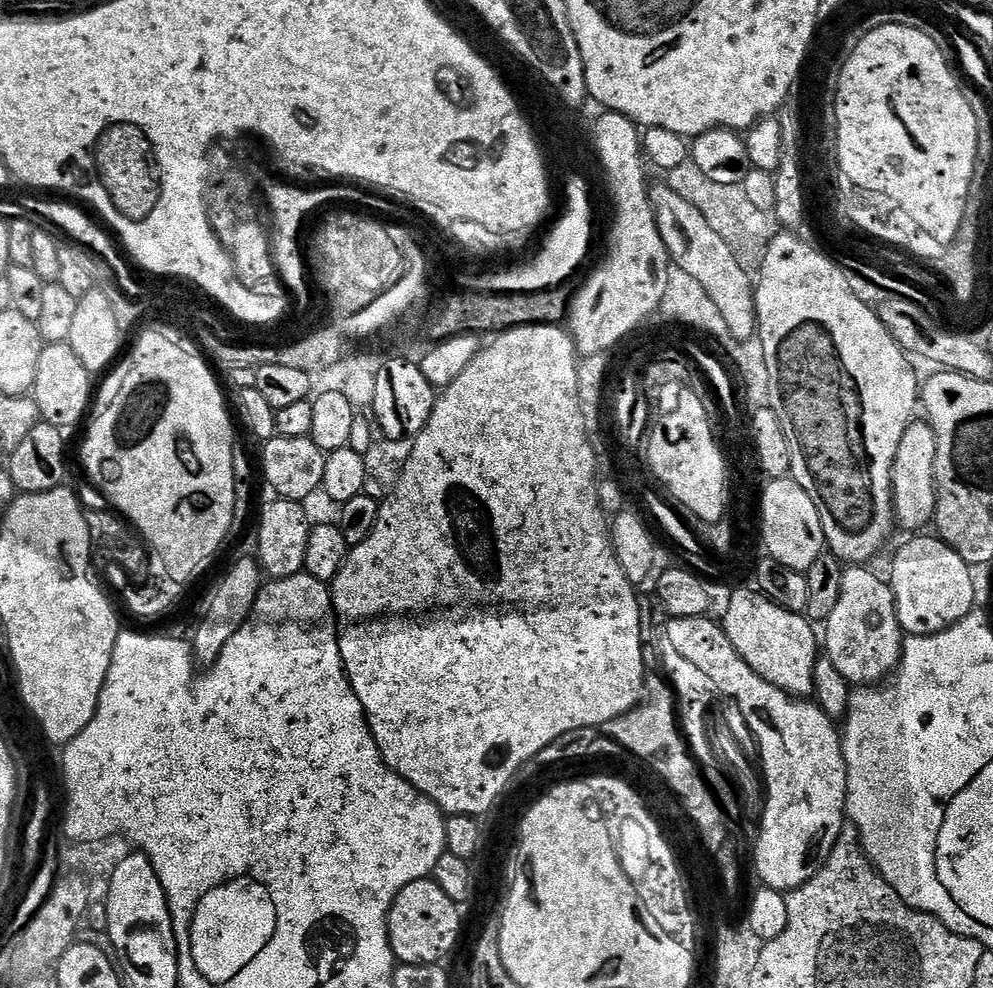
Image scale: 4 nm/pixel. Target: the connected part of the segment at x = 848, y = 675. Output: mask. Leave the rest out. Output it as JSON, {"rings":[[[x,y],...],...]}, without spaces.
{"rings":[[[865,565],[845,567],[838,605],[824,622],[826,632],[822,634],[826,658],[834,662],[834,668],[852,686],[872,686],[891,675],[900,662],[904,641],[891,585],[867,568]]]}

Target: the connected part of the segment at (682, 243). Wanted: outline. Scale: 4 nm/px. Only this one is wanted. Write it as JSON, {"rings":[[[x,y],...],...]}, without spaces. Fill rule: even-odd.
{"rings":[[[667,182],[656,185],[653,183],[648,194],[662,241],[671,256],[671,263],[687,272],[706,290],[711,302],[718,306],[731,339],[751,341],[758,332],[756,293],[753,277],[748,277],[747,270],[740,265],[740,260],[736,257],[737,249],[728,244],[722,234],[711,228],[710,222],[702,218],[698,206],[690,206],[690,202],[686,202],[686,198],[682,198],[682,194],[675,192]]]}

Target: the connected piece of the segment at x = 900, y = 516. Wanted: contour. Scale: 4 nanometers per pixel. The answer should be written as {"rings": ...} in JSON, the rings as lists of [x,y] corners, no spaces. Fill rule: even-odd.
{"rings":[[[923,418],[913,419],[908,425],[902,442],[898,442],[898,454],[894,454],[892,467],[892,508],[896,511],[896,523],[908,534],[916,534],[933,523],[936,518],[936,474],[934,458],[938,454],[938,442],[934,430]]]}

